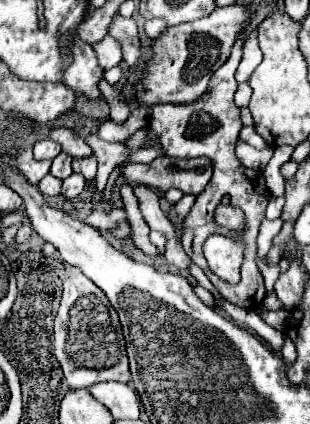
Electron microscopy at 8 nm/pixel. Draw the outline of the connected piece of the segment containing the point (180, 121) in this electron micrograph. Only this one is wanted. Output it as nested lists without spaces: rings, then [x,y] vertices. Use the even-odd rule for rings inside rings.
[[[244,34],[238,36],[230,58],[226,60],[226,64],[222,68],[218,68],[212,74],[212,80],[208,84],[208,90],[194,102],[190,104],[156,104],[152,108],[152,118],[150,118],[150,128],[160,136],[160,144],[164,148],[166,156],[174,156],[174,158],[196,158],[196,156],[208,156],[214,162],[214,176],[210,180],[210,184],[206,186],[206,190],[202,194],[198,194],[196,204],[192,206],[192,210],[188,212],[188,216],[182,222],[182,246],[188,252],[188,256],[192,256],[192,262],[198,264],[206,276],[212,280],[212,284],[218,288],[218,292],[232,304],[246,308],[246,310],[258,310],[262,306],[262,300],[266,298],[266,288],[264,288],[264,278],[262,272],[256,264],[256,236],[258,236],[258,228],[260,222],[264,220],[266,214],[266,206],[270,200],[268,188],[264,184],[264,176],[256,174],[256,178],[252,178],[252,170],[248,170],[244,164],[240,164],[240,160],[236,160],[234,156],[234,146],[236,146],[236,138],[238,132],[242,128],[240,122],[240,108],[234,104],[234,92],[236,92],[236,80],[234,80],[234,72],[238,68],[240,56],[242,56],[242,42],[244,42]],[[224,196],[230,196],[230,204],[234,208],[240,208],[246,216],[246,226],[238,232],[234,230],[226,230],[222,226],[218,226],[214,222],[214,210],[218,208],[218,204],[222,202]],[[212,232],[222,232],[226,236],[242,236],[246,242],[246,260],[244,260],[244,268],[242,268],[242,280],[238,284],[228,284],[220,278],[214,278],[214,272],[208,268],[206,258],[202,256],[202,240],[206,240]]]

